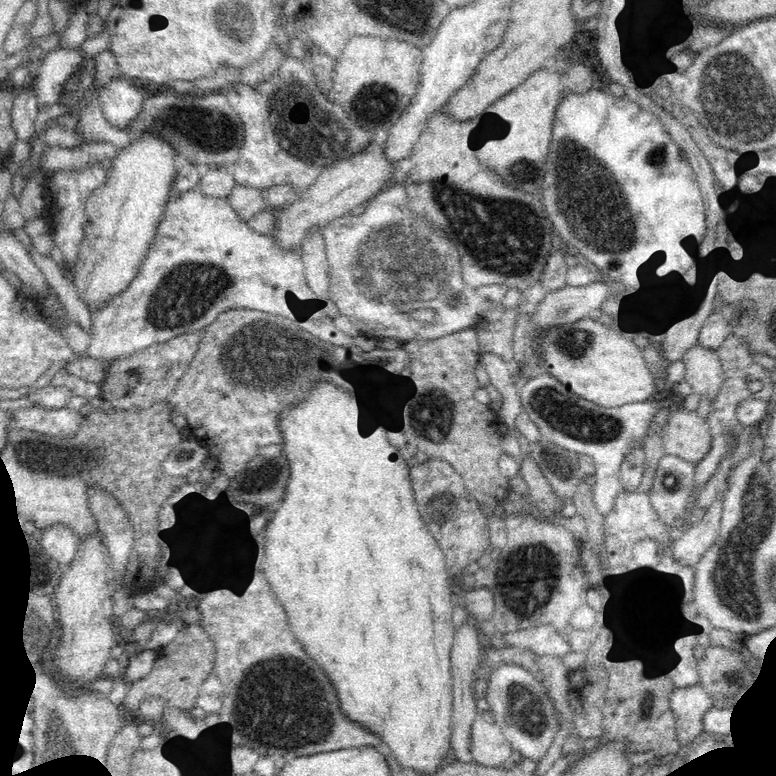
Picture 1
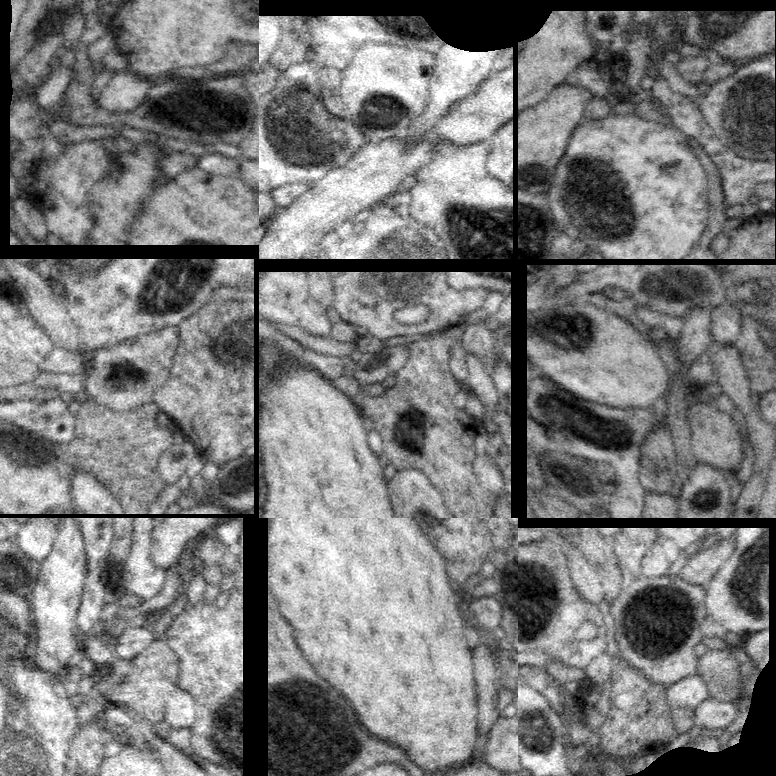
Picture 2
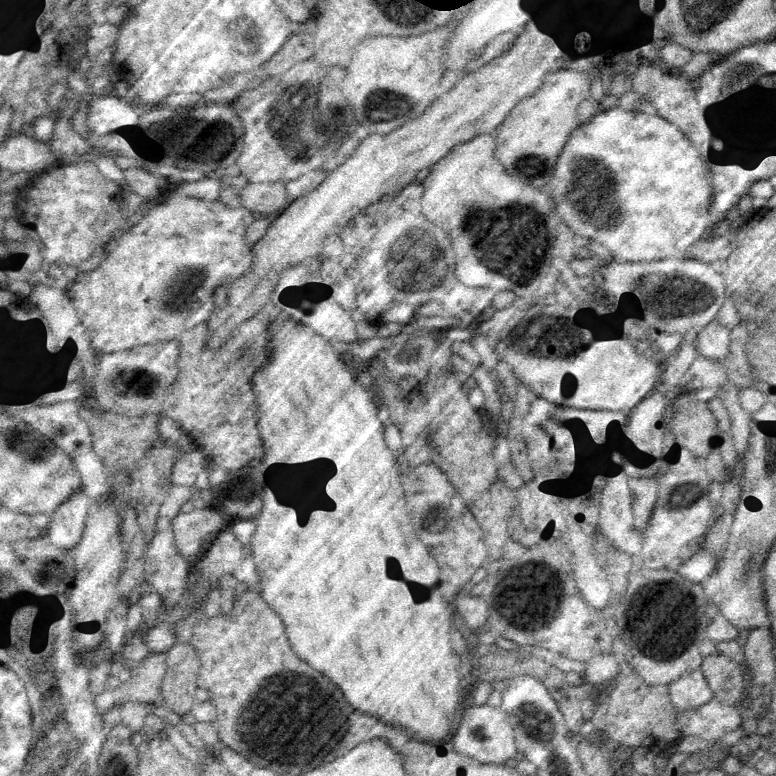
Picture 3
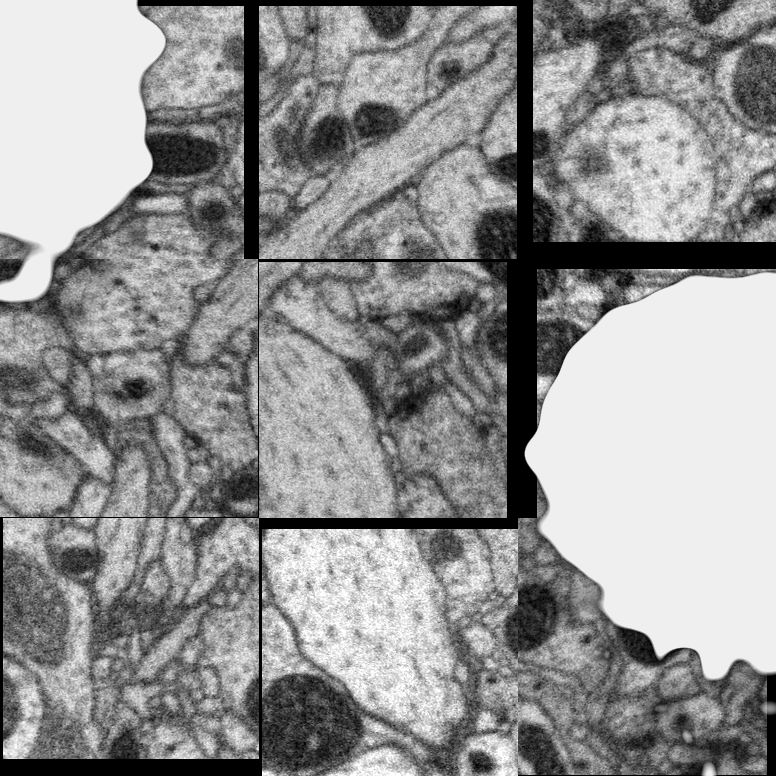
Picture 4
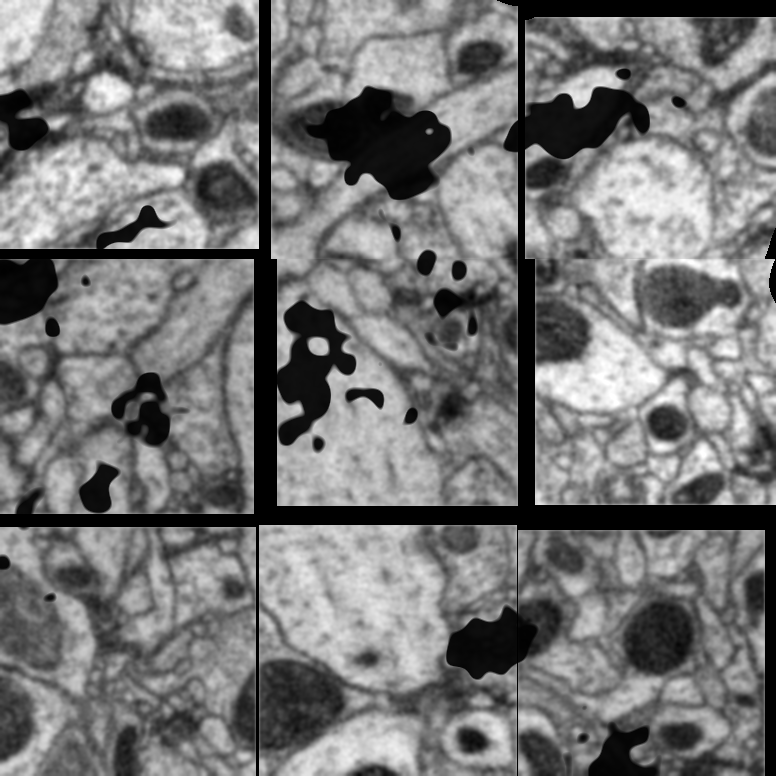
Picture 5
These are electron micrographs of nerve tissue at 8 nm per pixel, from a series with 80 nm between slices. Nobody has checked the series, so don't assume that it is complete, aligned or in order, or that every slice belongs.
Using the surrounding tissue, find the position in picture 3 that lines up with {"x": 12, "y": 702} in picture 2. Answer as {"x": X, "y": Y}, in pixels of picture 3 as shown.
{"x": 46, "y": 699}

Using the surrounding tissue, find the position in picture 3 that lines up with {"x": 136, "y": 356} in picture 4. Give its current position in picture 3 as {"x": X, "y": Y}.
{"x": 144, "y": 358}

